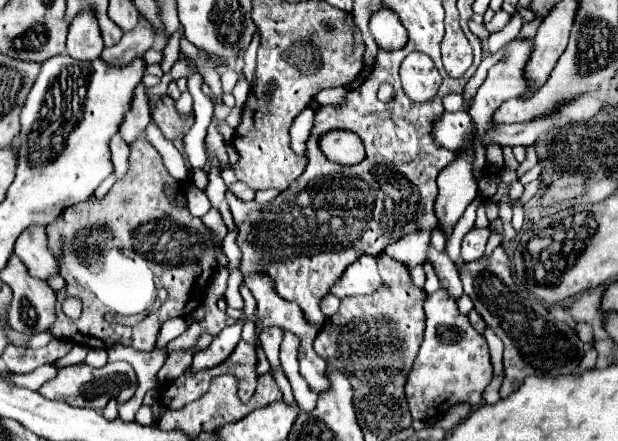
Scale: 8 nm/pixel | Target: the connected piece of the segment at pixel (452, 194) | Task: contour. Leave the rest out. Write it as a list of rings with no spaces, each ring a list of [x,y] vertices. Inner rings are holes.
[[[462,154],[438,176],[436,216],[440,224],[446,228],[446,236],[452,232],[452,226],[476,194],[478,186],[472,176],[472,156]]]

